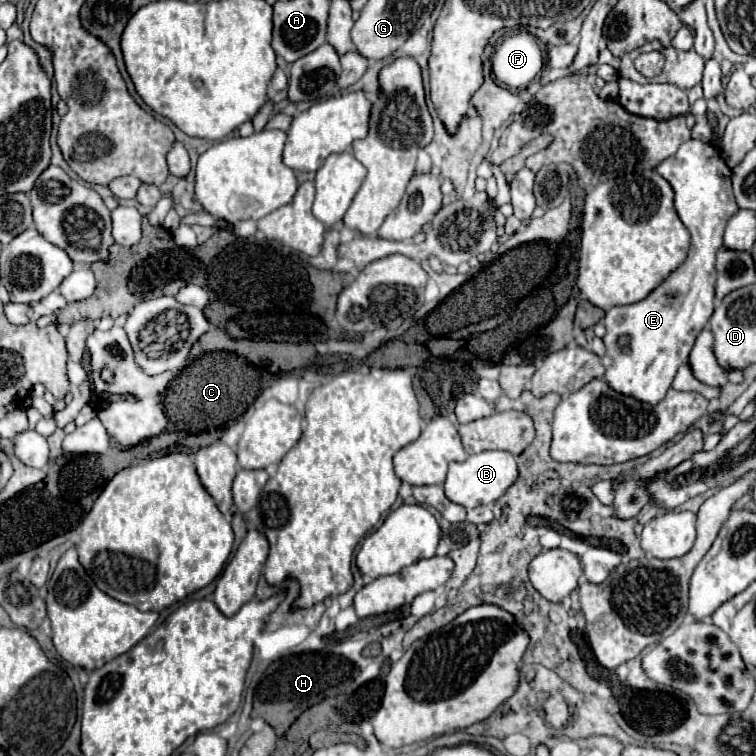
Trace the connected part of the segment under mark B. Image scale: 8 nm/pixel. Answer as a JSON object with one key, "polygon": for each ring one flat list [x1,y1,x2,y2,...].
{"polygon":[[481,452,481,454,467,454,465,462,451,462,447,480,445,480,445,494,451,502,461,504,463,508,475,508,479,504,491,504,501,498,507,488,519,478,515,456,509,452]]}

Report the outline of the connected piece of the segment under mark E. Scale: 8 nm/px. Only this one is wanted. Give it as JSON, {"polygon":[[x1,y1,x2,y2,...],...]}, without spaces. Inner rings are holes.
{"polygon":[[691,138,677,150,675,156,663,160,655,170,675,190,675,210,691,232,691,248,685,262,645,300,607,310,603,318,603,324,607,326,607,334,603,338,607,352,601,358,605,366,605,380,613,390,649,404,657,404,671,388,677,368,687,362,697,334,713,314,715,254,719,246,723,246,725,222,739,210,733,198,731,170,719,158,713,144,703,144,701,140],[619,334,631,336,629,354,621,352,617,344]]}

